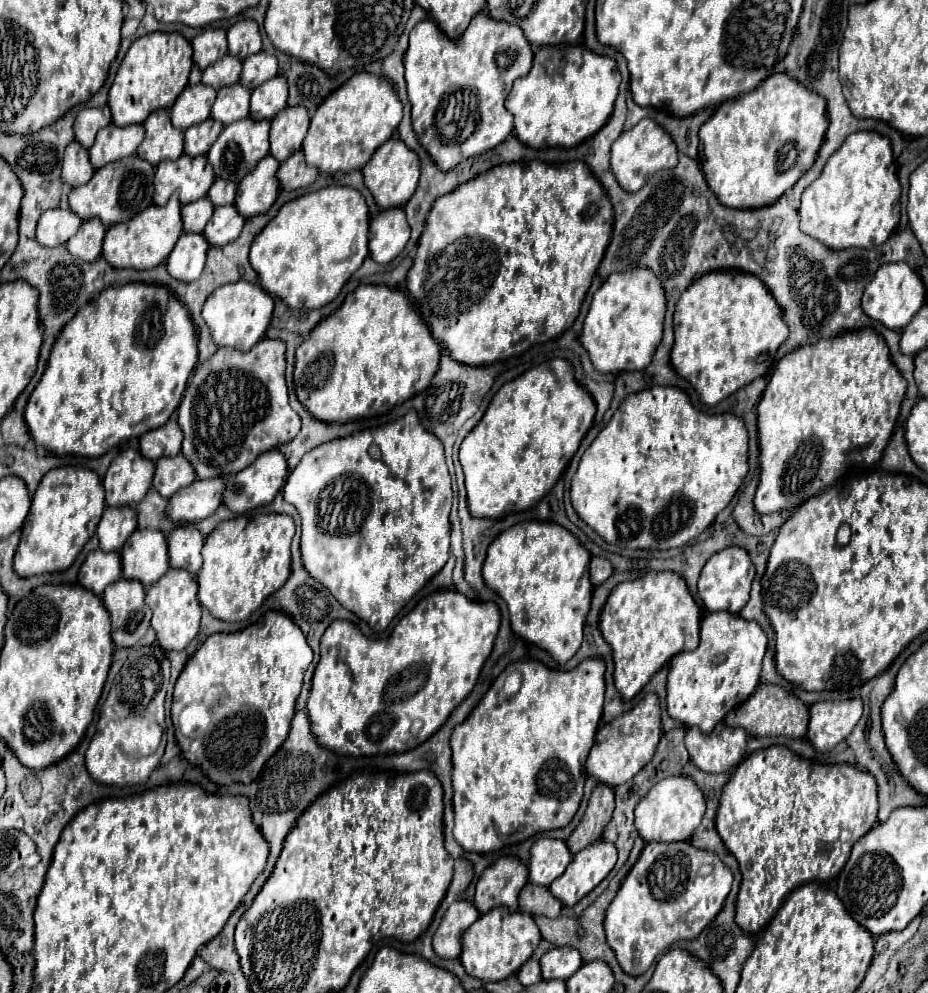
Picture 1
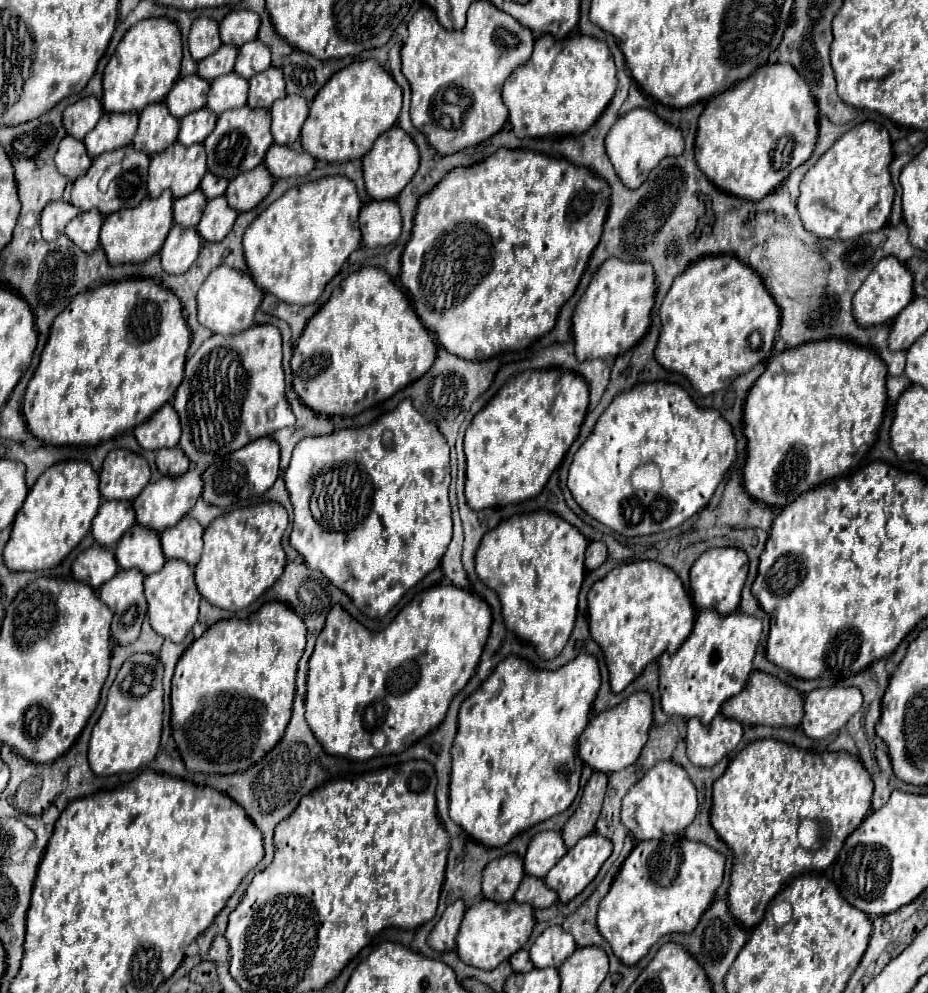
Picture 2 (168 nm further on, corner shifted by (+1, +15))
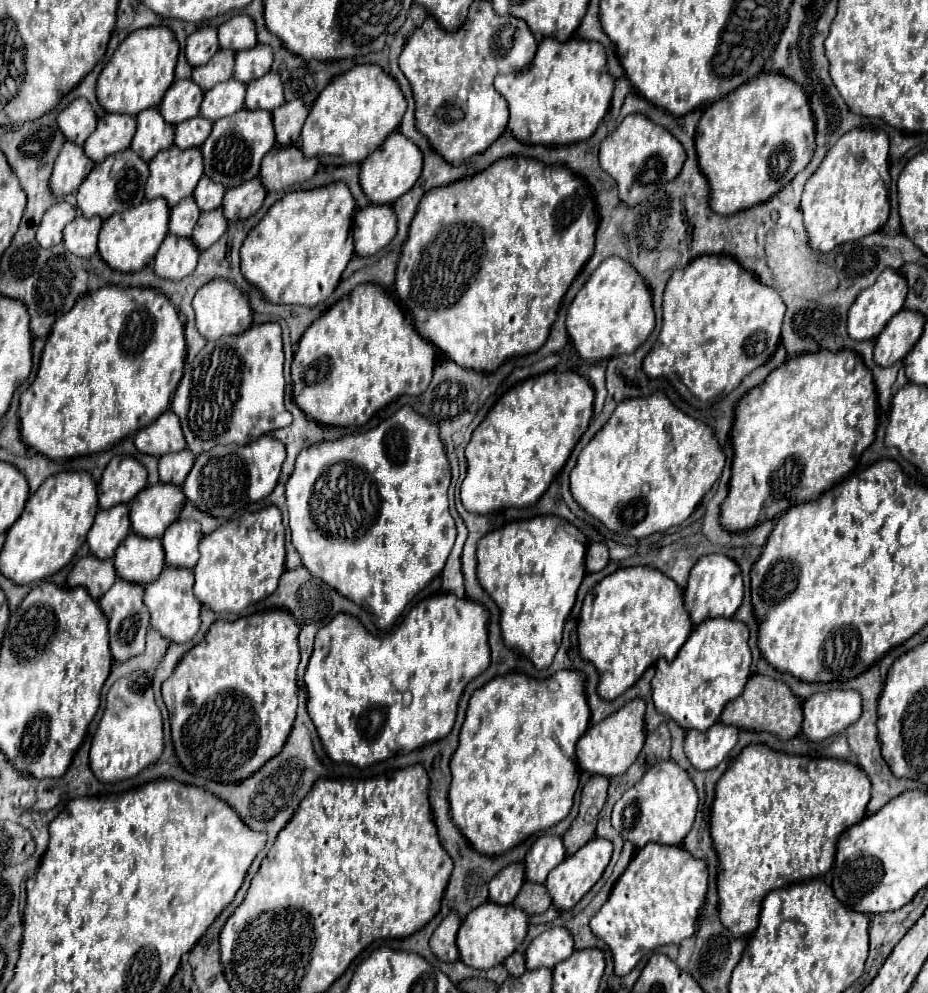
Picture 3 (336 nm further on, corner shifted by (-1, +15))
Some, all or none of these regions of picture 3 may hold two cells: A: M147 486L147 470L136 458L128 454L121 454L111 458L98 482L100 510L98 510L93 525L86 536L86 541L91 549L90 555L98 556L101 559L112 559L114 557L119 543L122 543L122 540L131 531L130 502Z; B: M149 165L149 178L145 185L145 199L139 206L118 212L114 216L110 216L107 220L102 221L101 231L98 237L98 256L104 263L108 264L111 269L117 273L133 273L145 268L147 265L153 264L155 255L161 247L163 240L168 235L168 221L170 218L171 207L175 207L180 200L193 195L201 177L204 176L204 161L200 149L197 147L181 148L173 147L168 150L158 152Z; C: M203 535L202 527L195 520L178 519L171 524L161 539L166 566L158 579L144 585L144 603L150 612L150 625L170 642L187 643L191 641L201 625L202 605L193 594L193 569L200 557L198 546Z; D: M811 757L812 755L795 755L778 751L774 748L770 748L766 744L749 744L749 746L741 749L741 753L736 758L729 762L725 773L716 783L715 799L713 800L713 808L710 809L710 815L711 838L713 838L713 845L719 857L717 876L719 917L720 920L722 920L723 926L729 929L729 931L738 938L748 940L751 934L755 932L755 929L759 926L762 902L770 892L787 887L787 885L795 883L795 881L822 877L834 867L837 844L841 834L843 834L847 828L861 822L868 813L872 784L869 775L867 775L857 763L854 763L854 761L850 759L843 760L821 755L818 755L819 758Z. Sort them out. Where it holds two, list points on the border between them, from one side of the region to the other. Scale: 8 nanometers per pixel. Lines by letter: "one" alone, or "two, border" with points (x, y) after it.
A: two, border (129, 504), (116, 503), (113, 506), (100, 509)
B: two, border (145, 199), (162, 197), (170, 207)
C: two, border (166, 566), (187, 567), (192, 571)
D: one

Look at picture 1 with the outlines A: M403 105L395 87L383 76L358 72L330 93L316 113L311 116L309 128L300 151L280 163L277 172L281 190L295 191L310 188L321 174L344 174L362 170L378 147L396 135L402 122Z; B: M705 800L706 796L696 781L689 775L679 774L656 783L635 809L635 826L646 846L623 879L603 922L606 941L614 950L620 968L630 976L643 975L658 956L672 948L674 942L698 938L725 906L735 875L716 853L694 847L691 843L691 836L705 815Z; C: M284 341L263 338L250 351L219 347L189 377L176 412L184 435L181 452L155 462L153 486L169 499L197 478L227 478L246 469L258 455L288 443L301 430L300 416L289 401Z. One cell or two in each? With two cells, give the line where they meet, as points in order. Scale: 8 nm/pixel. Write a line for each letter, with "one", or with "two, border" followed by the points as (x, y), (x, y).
A: two, border (301, 149), (305, 161), (314, 166), (320, 174)
B: two, border (690, 840), (651, 841), (646, 844)
C: two, border (181, 451), (195, 470), (196, 478)

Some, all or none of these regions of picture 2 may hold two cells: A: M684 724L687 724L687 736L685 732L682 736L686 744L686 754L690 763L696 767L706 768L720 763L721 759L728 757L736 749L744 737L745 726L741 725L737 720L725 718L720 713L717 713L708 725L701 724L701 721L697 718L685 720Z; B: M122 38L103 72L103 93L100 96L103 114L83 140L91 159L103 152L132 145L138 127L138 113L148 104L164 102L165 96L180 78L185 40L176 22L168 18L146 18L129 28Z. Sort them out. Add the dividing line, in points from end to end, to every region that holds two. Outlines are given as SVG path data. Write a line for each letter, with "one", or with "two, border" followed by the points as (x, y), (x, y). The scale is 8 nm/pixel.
A: one
B: two, border (104, 111), (132, 111), (137, 113)

